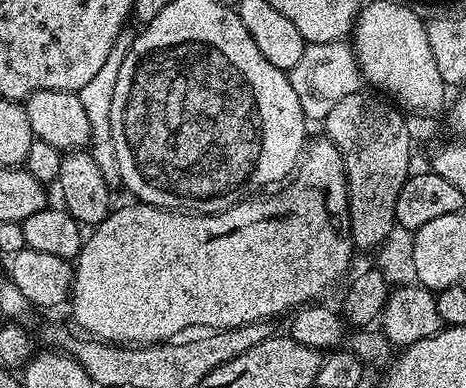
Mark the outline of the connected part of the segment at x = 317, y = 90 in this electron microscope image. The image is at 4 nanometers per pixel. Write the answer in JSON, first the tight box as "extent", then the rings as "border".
{"extent":[287,39,362,122],"border":[[[347,39],[334,42],[305,43],[302,58],[287,69],[290,86],[294,86],[294,94],[298,94],[298,106],[302,106],[305,121],[323,122],[334,110],[334,106],[349,94],[361,91],[362,77],[356,62],[353,45]]]}

